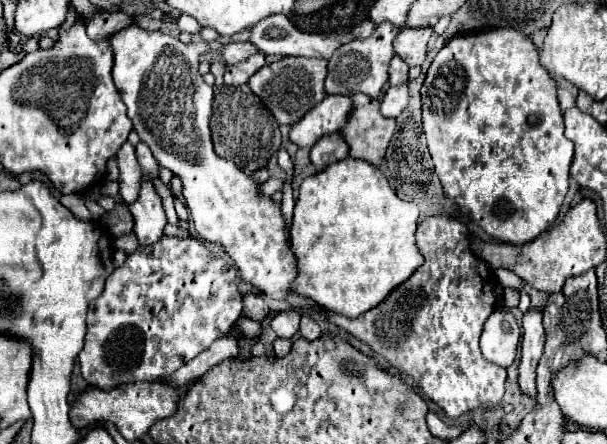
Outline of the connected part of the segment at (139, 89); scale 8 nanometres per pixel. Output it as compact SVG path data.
M140 26L122 28L110 38L110 44L114 50L112 76L116 88L122 94L124 104L128 106L128 118L134 122L134 130L140 134L140 140L150 146L156 162L180 176L182 196L186 200L186 206L192 214L200 238L208 242L220 242L226 248L226 254L234 260L244 282L252 284L274 300L284 300L286 294L292 292L292 280L298 274L290 242L290 230L286 226L282 206L276 204L270 196L260 194L260 182L256 182L252 174L240 170L232 160L226 160L214 152L210 132L214 88L208 86L202 80L202 74L198 72L204 44L184 44L178 38L168 36L160 30L148 32Z

